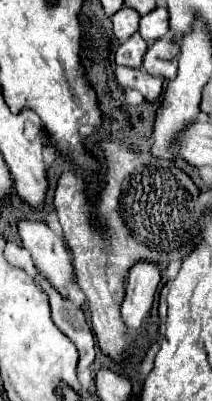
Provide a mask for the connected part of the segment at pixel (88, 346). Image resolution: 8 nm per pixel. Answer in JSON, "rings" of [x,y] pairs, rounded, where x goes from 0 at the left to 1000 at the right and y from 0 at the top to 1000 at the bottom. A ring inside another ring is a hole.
{"rings":[[[189,691],[189,706],[208,716],[208,726],[236,741],[236,766],[245,766],[245,800],[264,805],[274,820],[292,820],[292,830],[358,860],[368,880],[377,880],[377,900],[368,900],[368,930],[387,930],[396,920],[415,920],[443,900],[443,870],[453,870],[453,850],[434,835],[434,820],[387,781],[387,771],[358,771],[340,761],[340,751],[283,751],[283,741],[264,741],[264,726],[245,716],[226,716],[226,706]]]}

